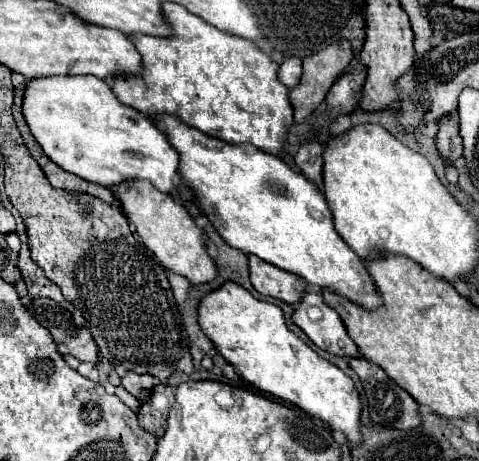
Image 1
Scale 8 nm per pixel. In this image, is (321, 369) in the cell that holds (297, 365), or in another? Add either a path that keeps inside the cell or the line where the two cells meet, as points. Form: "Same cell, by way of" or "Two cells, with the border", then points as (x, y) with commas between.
Same cell, by way of (309, 370)

